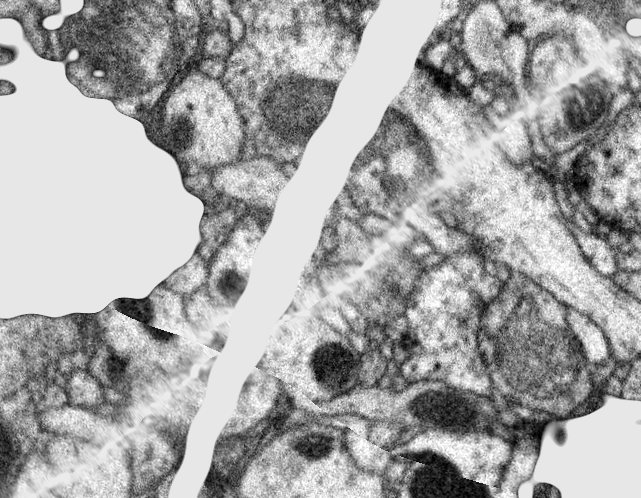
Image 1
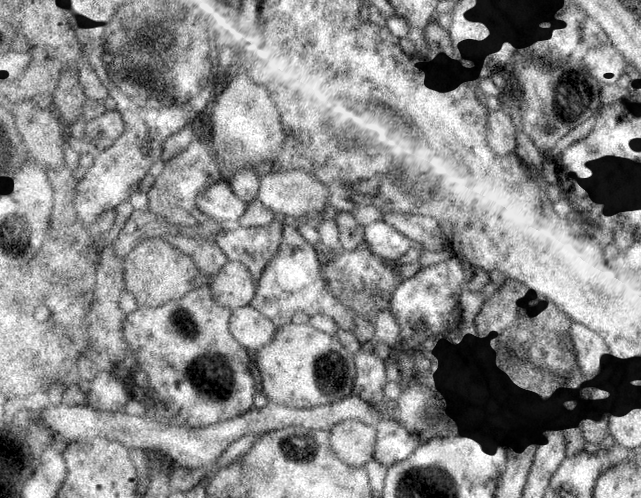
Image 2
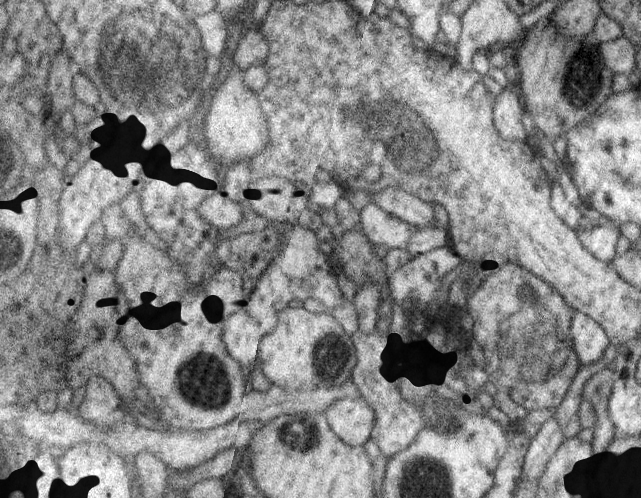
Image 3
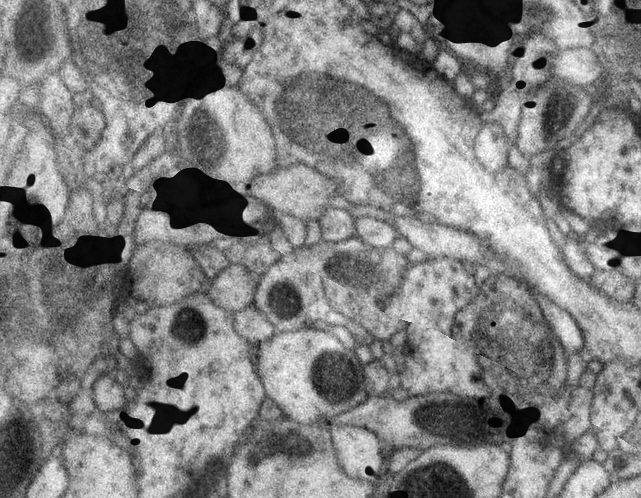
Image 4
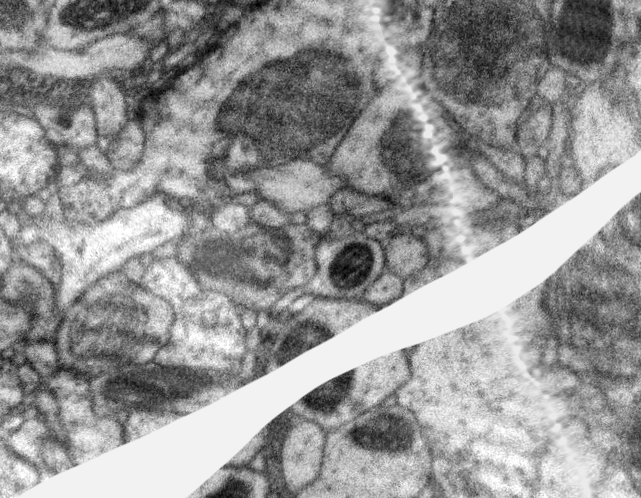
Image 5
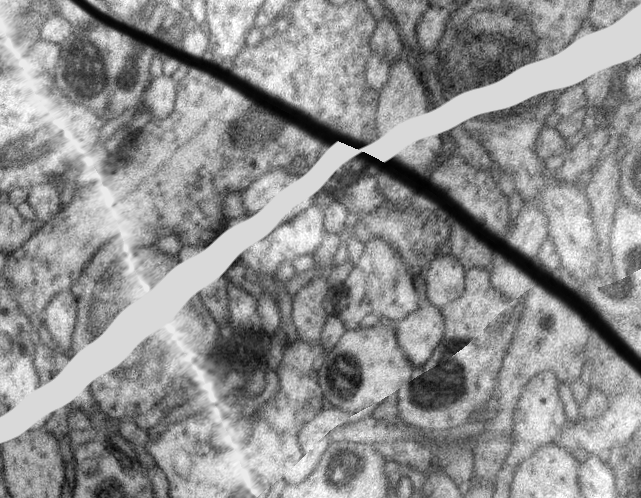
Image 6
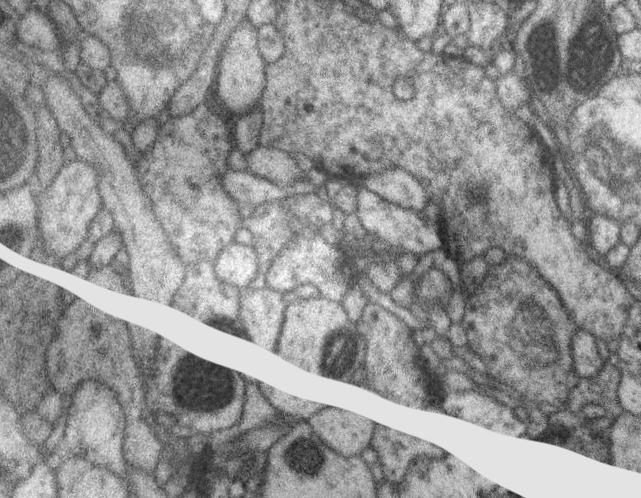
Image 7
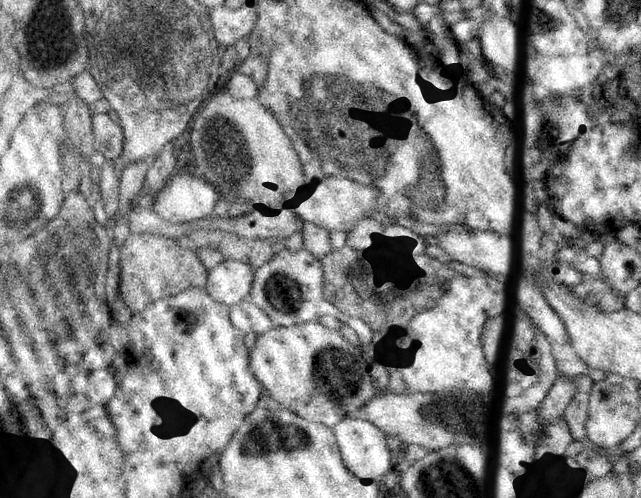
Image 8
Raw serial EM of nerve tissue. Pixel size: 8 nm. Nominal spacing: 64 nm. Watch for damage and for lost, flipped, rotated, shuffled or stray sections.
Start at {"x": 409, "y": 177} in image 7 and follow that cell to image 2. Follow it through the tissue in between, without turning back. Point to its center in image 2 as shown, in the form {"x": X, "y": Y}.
{"x": 427, "y": 232}

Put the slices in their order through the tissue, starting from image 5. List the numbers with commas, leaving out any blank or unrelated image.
5, 8, 4, 1, 2, 3, 6, 7

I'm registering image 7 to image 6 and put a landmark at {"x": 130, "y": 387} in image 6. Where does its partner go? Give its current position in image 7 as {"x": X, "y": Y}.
{"x": 537, "y": 381}

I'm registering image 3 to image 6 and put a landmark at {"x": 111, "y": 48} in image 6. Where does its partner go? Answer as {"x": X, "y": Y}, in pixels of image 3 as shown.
{"x": 558, "y": 49}

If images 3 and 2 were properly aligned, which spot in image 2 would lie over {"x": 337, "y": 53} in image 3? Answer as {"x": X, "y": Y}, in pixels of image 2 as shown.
{"x": 334, "y": 38}

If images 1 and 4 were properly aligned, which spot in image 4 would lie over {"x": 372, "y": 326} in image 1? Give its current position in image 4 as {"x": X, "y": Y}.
{"x": 371, "y": 334}

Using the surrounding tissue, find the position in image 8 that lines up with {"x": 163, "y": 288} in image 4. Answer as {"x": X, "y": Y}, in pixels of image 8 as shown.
{"x": 158, "y": 282}

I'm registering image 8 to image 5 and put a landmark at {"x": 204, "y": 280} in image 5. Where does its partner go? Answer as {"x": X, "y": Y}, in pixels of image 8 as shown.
{"x": 440, "y": 301}

